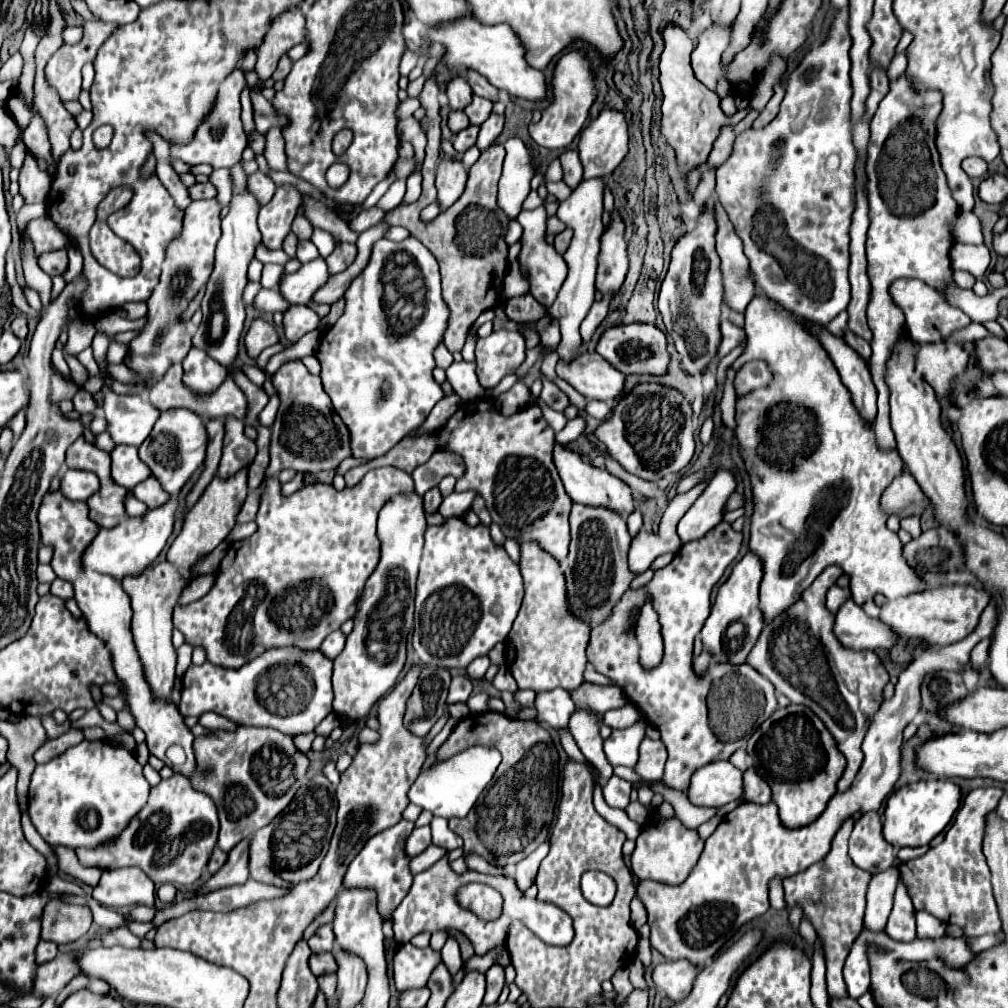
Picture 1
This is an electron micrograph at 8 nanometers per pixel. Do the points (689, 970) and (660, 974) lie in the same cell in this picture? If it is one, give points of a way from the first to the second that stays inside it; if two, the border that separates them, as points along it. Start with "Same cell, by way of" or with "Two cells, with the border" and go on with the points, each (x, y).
Same cell, by way of (675, 978)

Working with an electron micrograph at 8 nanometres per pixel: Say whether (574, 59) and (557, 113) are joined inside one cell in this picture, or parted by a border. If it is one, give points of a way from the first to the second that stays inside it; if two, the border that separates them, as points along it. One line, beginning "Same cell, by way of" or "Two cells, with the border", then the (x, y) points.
Same cell, by way of (575, 98)

